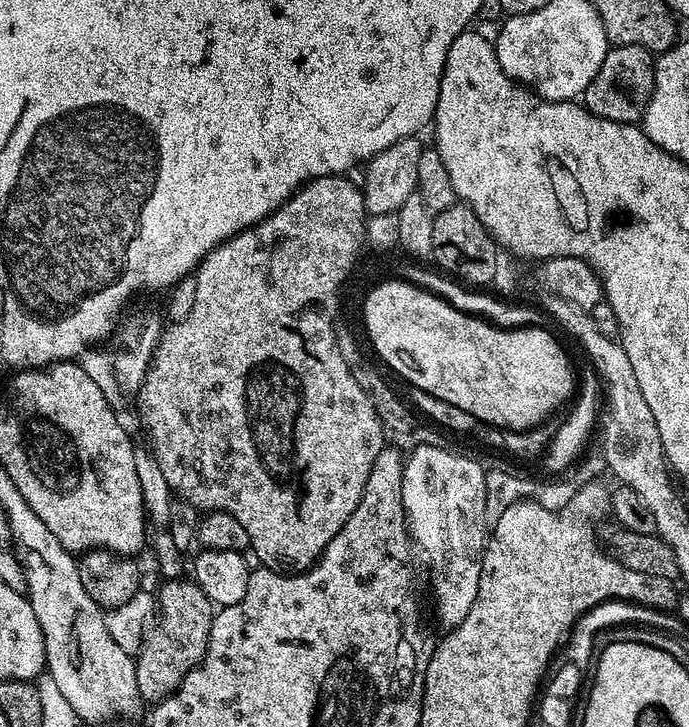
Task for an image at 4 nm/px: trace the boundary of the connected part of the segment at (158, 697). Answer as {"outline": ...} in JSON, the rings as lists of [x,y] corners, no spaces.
{"outline":[[[165,579],[163,583],[158,591],[158,615],[145,631],[140,651],[134,657],[138,694],[148,706],[155,706],[172,695],[186,674],[200,665],[210,642],[214,615],[212,600],[206,598],[206,594],[191,579]]]}

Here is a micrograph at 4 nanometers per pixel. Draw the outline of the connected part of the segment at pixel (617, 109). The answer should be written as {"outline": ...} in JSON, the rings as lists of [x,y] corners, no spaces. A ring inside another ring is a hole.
{"outline":[[[617,44],[609,47],[602,66],[598,66],[598,74],[586,86],[582,103],[595,116],[604,120],[618,120],[623,124],[631,124],[641,119],[649,97],[652,96],[653,80],[656,77],[653,53],[642,46]]]}

